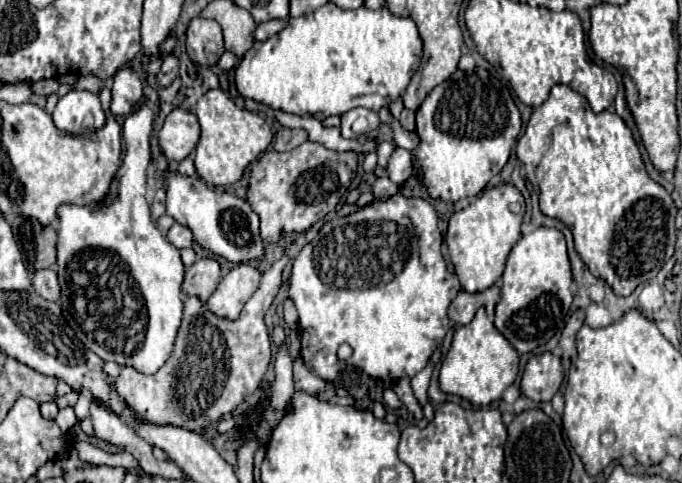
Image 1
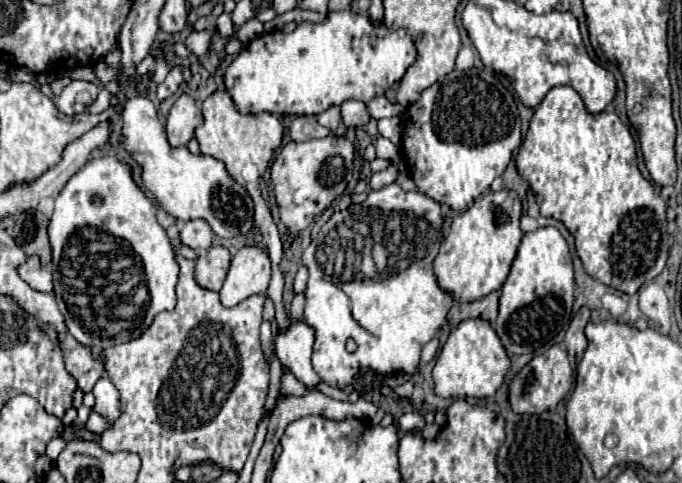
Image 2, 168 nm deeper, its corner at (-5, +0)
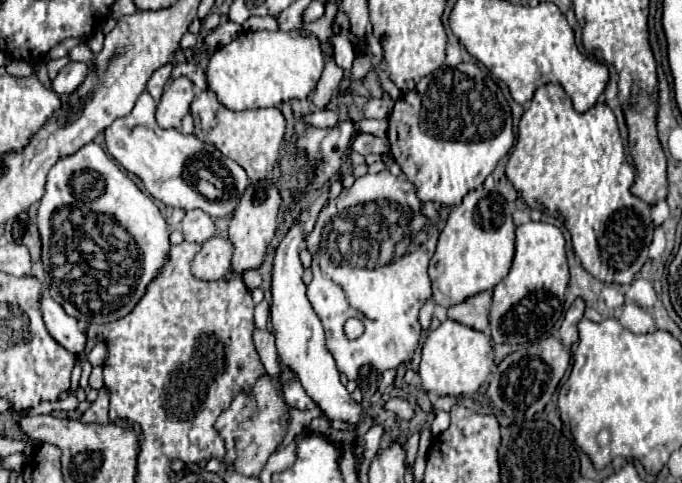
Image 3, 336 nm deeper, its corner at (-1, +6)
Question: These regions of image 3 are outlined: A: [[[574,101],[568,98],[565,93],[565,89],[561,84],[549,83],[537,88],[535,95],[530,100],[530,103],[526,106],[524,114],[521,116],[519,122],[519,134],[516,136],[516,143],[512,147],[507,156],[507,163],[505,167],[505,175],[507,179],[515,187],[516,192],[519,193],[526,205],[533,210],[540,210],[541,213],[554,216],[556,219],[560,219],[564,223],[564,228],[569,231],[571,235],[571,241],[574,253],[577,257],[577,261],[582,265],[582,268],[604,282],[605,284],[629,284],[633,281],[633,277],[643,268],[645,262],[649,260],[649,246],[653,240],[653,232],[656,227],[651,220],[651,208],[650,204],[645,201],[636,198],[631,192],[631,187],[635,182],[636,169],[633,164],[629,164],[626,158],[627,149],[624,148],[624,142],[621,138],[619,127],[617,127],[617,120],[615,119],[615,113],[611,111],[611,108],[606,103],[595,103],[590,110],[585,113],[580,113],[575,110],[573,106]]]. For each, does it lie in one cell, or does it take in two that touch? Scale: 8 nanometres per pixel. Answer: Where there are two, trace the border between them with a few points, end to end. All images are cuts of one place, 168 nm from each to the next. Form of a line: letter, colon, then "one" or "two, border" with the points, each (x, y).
A: one

